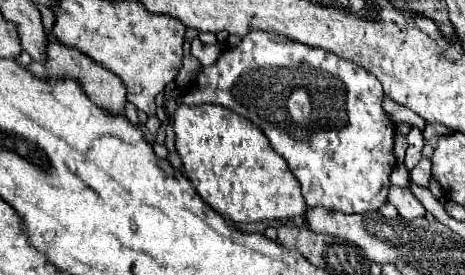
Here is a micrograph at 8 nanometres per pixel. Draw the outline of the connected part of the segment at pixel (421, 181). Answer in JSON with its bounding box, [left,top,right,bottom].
[410,157,432,187]

